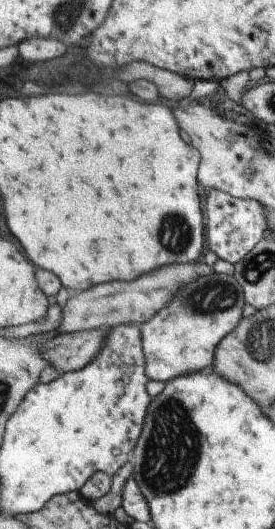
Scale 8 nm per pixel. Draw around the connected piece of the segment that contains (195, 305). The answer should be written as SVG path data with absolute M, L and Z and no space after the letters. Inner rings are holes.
M214 273L183 287L163 311L142 324L143 351L147 357L147 375L153 381L173 381L181 375L199 373L215 365L219 343L243 323L243 307L247 304L243 285L234 274ZM181 295L181 297L179 297Z

